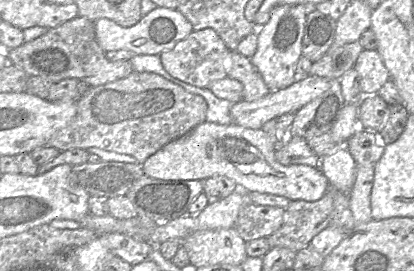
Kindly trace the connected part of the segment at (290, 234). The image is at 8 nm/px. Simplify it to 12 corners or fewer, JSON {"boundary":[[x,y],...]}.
{"boundary":[[334,190],[291,200],[271,248],[295,252],[331,224]]}

